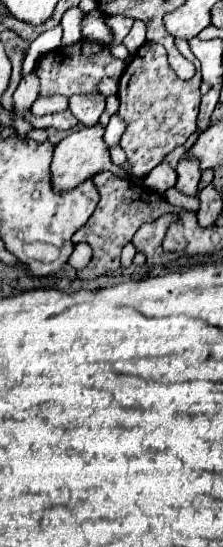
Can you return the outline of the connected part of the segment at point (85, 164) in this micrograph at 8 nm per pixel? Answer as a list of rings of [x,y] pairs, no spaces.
[[[95,124],[95,126],[89,126],[89,128],[81,128],[77,132],[71,132],[67,138],[63,138],[55,146],[51,172],[53,172],[53,188],[57,192],[71,190],[71,188],[79,186],[83,180],[87,180],[89,176],[93,176],[93,174],[101,171],[111,171],[120,178],[130,181],[125,171],[111,162],[109,148],[107,148],[107,144],[103,140],[103,134],[105,134],[105,128],[101,124]]]

